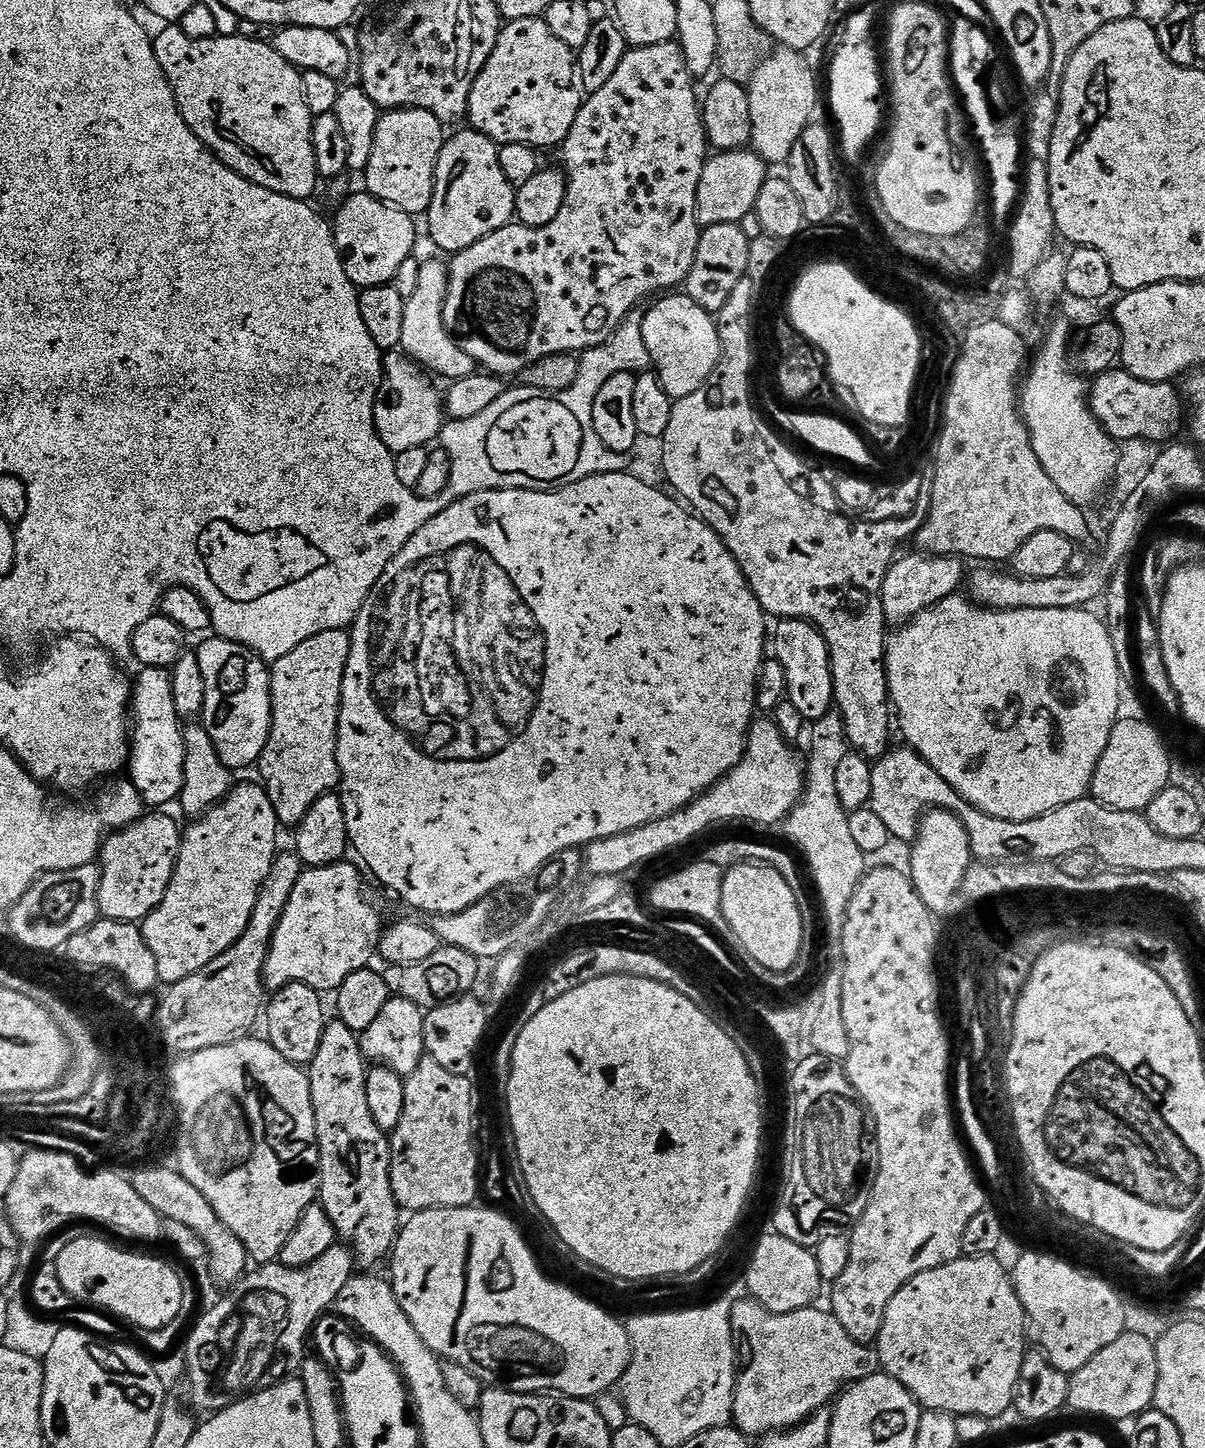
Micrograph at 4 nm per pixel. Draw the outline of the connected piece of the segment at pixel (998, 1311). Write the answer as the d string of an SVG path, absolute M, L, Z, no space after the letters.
M964 1256L949 1264L938 1266L934 1270L926 1270L922 1274L910 1278L910 1282L906 1282L906 1286L902 1286L902 1290L898 1290L898 1294L894 1294L894 1298L890 1298L890 1306L886 1306L886 1314L882 1318L882 1330L874 1345L880 1356L881 1369L898 1382L902 1382L902 1386L906 1386L906 1390L915 1398L916 1403L925 1409L933 1408L950 1412L955 1417L987 1416L995 1418L995 1416L1002 1415L1007 1408L1009 1411L1013 1407L1016 1398L1016 1383L1020 1377L1026 1351L1026 1345L1024 1345L1024 1340L1026 1344L1026 1317L1022 1302L1016 1293L1016 1287L1012 1285L1009 1269L1003 1268L998 1261L999 1259L991 1256Z

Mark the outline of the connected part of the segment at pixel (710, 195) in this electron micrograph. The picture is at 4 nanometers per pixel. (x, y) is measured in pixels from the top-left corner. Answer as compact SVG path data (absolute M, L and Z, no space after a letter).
M754 150L717 151L709 155L704 163L702 178L698 181L696 199L696 221L701 229L719 224L739 224L746 214L755 212L758 190L762 190L769 175L769 165Z

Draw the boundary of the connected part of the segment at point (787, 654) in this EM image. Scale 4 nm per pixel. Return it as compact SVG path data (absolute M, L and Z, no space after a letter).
M777 619L770 648L776 651L774 658L784 667L786 699L794 704L805 722L815 722L829 715L834 706L834 678L824 635L809 620Z

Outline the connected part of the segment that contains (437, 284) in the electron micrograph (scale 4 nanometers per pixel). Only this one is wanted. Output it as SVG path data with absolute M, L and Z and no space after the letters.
M424 260L418 270L418 286L414 294L404 302L402 338L400 348L405 356L411 356L421 368L433 377L445 376L448 382L464 379L474 372L470 354L462 350L458 341L450 335L444 324L444 303L448 293L449 265L440 260Z

